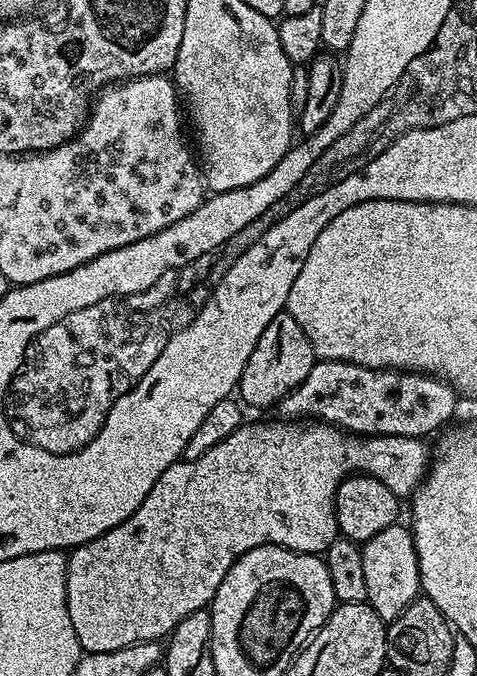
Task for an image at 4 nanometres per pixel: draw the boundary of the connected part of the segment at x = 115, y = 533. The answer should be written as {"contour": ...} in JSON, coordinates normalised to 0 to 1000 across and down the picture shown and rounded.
{"contour":[[[577,618],[562,621],[556,627],[505,626],[482,648],[457,654],[457,660],[440,660],[423,678],[388,680],[384,678],[369,682],[350,692],[323,713],[323,725],[306,731],[298,749],[264,766],[239,784],[222,784],[205,796],[180,802],[172,808],[149,812],[143,822],[143,848],[138,849],[138,891],[147,902],[147,920],[155,926],[155,938],[164,938],[164,950],[178,966],[189,964],[237,964],[256,962],[275,953],[308,953],[312,950],[335,950],[358,941],[361,935],[390,914],[390,908],[426,905],[442,895],[449,879],[457,879],[457,867],[465,867],[465,855],[491,837],[491,831],[507,820],[532,814],[551,805],[581,805],[593,811],[606,811],[618,817],[650,817],[656,820],[677,820],[688,815],[688,809],[709,797],[709,783],[704,778],[704,726],[709,719],[725,706],[740,701],[769,701],[792,707],[809,719],[818,719],[818,731],[841,737],[862,735],[864,729],[881,720],[897,695],[901,685],[901,663],[878,645],[765,645],[761,642],[740,642],[723,639],[721,635],[704,632],[702,627],[681,627],[677,624],[623,624],[602,618]]]}

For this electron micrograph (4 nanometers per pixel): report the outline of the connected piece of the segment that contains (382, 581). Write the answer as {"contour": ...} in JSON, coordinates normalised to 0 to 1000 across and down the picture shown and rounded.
{"contour":[[[832,772],[809,778],[784,796],[761,800],[759,843],[767,854],[769,893],[780,898],[809,920],[832,917],[847,907],[851,896],[860,896],[883,880],[881,845],[876,843],[876,820],[868,808],[868,796],[845,774]]]}

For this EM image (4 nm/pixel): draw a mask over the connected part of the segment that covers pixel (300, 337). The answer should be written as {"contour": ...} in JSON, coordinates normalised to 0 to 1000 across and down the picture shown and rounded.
{"contour":[[[602,459],[583,463],[574,476],[549,488],[549,500],[541,500],[541,512],[532,512],[532,524],[516,536],[516,547],[507,547],[507,559],[499,570],[499,586],[522,605],[577,605],[600,583],[608,583],[650,553],[667,528],[654,519],[654,507],[642,500],[633,482],[616,476]]]}

